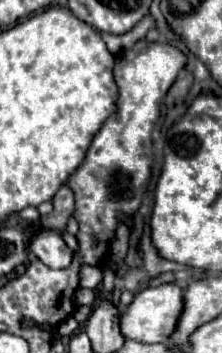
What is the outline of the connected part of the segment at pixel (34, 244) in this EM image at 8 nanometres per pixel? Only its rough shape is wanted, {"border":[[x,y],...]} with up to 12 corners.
{"border":[[38,228],[30,252],[50,268],[68,268],[72,250],[54,230]]}

